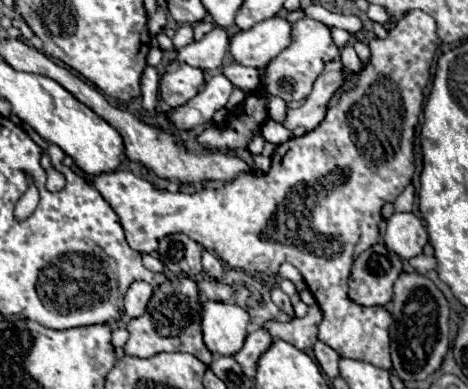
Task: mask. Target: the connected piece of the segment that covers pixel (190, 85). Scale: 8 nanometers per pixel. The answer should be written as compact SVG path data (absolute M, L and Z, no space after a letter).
M170 62L160 78L160 96L168 106L180 108L182 104L190 102L203 85L204 74L200 68Z

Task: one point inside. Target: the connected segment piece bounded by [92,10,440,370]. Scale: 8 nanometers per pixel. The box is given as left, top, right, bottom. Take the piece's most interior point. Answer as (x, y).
(321, 196)

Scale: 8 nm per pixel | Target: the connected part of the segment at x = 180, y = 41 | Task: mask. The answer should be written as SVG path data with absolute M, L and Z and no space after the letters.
M180 26L180 28L176 30L172 42L174 42L176 48L182 48L182 46L190 44L190 42L192 42L192 26Z

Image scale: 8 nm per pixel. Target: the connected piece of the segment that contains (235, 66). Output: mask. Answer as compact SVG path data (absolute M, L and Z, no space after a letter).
M230 62L230 64L222 66L222 74L242 90L254 90L258 86L258 72L254 68L246 68L238 62Z

